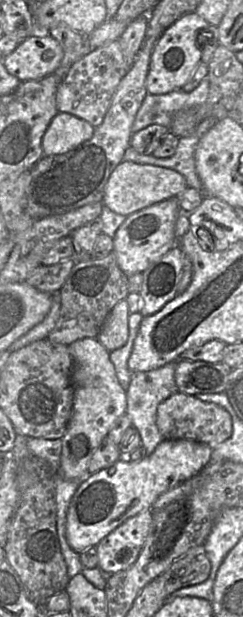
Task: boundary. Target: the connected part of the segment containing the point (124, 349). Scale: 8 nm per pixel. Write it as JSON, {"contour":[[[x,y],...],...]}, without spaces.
{"contour":[[[140,312],[130,313],[129,315],[129,337],[128,341],[119,349],[113,350],[109,353],[110,359],[115,367],[115,372],[120,385],[126,390],[127,394],[127,411],[130,416],[132,426],[134,426],[140,433],[142,445],[146,449],[147,455],[151,454],[158,444],[164,439],[160,433],[157,424],[157,408],[158,405],[178,392],[178,387],[175,381],[175,370],[177,365],[181,362],[180,356],[173,361],[150,371],[132,373],[128,368],[128,360],[131,355],[134,340],[137,336],[139,326],[144,316]]]}

